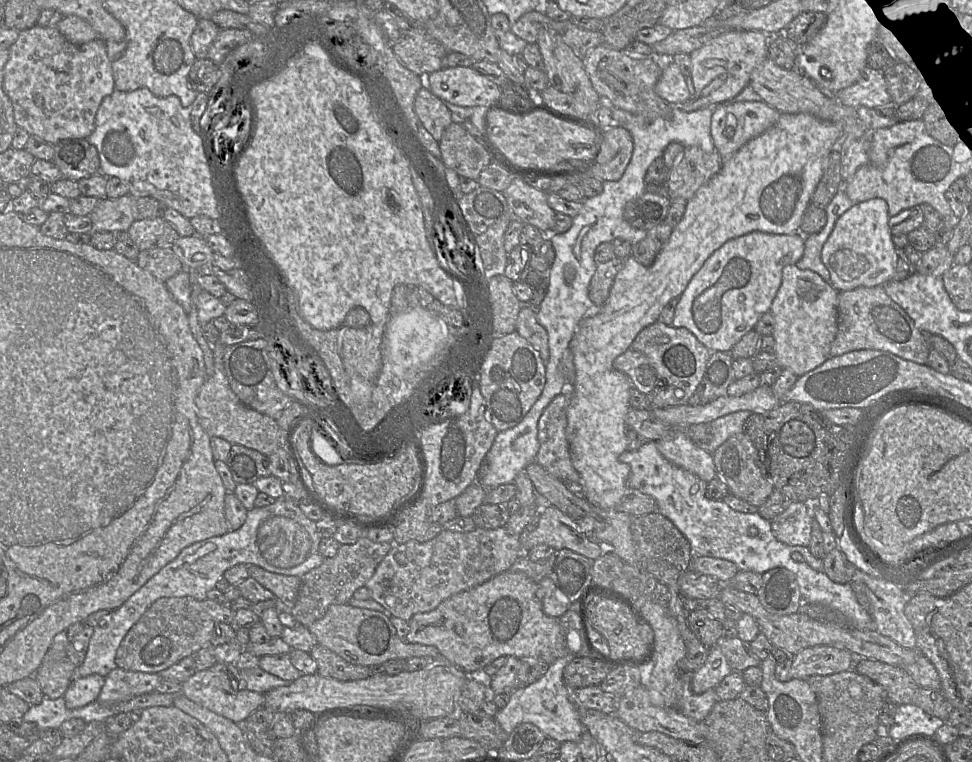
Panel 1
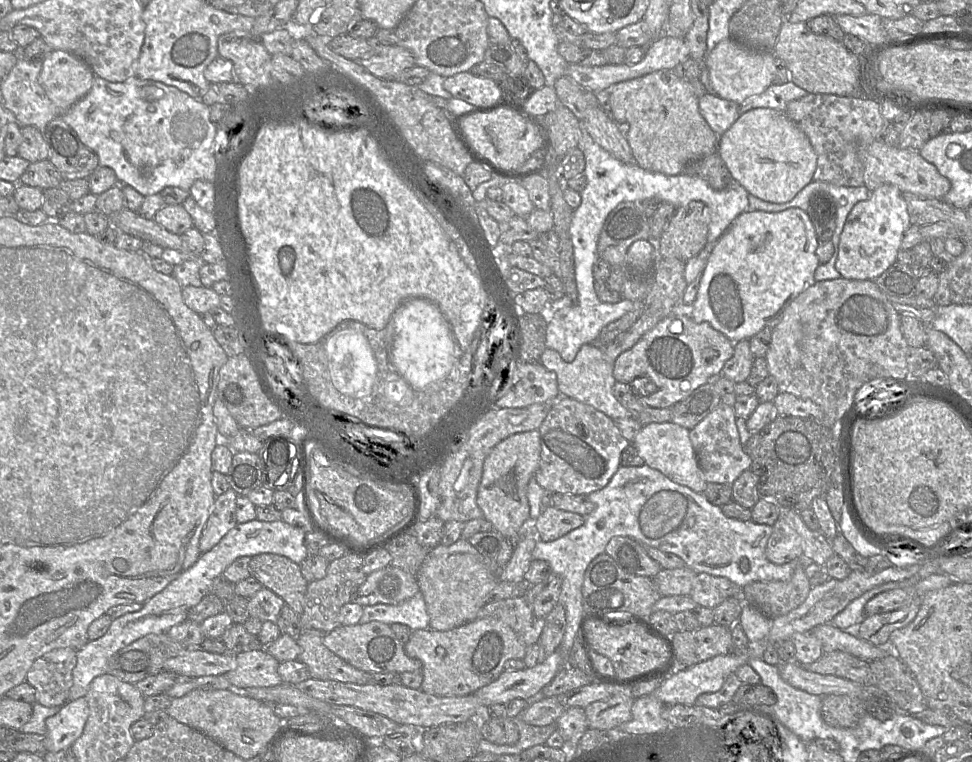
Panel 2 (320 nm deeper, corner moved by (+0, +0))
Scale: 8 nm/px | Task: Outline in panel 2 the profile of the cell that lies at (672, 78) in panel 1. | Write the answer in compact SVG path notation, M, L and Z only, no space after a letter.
M706 93L698 98L699 112L717 136L722 136L739 118L740 105Z

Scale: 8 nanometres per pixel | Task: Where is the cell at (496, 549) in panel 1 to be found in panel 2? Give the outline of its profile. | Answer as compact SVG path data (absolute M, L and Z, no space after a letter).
M392 564L367 575L352 593L351 602L364 606L400 604L420 591L416 576Z

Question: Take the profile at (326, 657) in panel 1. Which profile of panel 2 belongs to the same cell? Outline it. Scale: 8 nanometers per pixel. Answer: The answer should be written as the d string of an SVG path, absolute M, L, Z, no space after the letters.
M304 627L296 638L300 647L298 659L318 680L335 680L364 685L371 682L371 674L355 668L330 651L323 643L324 632Z

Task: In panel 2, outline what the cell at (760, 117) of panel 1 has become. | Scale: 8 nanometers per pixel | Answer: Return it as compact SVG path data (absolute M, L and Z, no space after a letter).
M756 108L740 115L735 123L720 137L718 153L732 178L739 182L748 194L764 201L778 204L789 202L806 185L814 181L817 154L806 134L784 111Z

